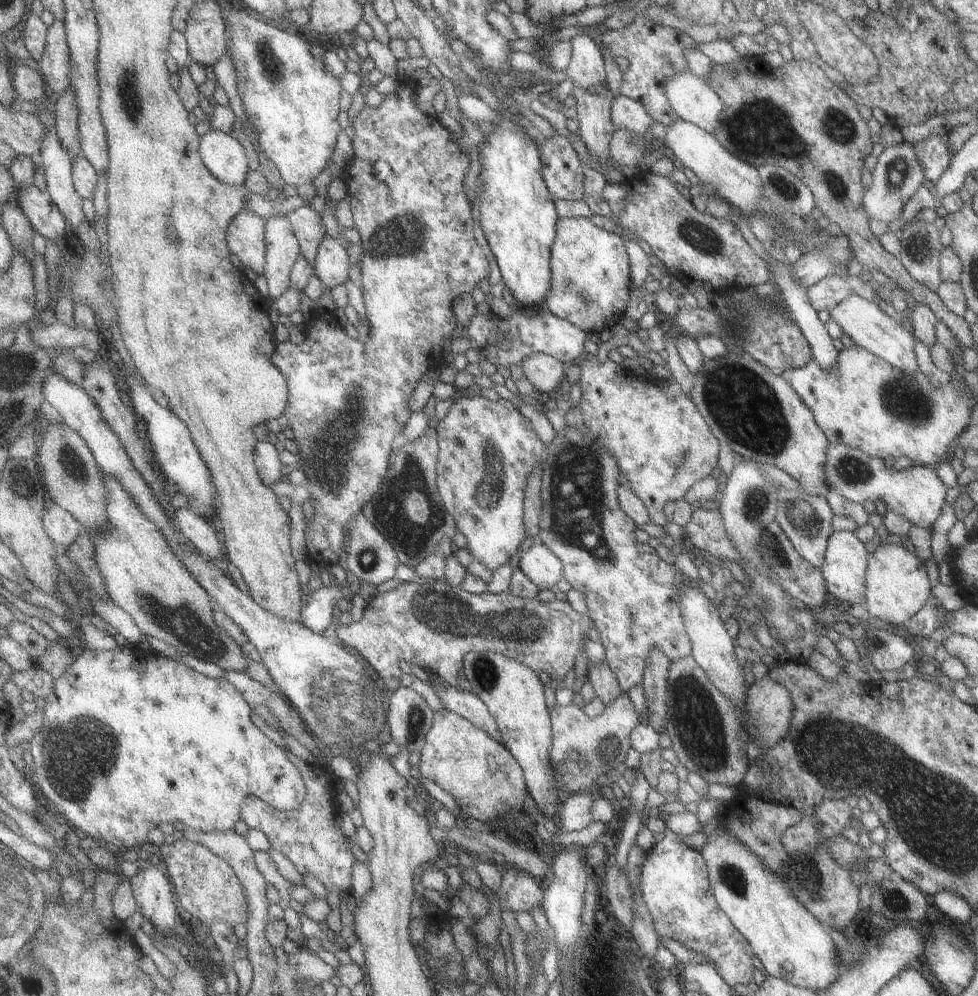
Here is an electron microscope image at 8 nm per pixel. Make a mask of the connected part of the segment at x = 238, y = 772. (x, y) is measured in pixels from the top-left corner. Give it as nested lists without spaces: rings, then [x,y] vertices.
[[[135,647],[131,652],[124,650],[98,651],[83,648],[78,651],[77,662],[57,680],[57,686],[47,698],[44,708],[45,722],[42,731],[29,744],[29,755],[33,759],[31,774],[37,785],[42,789],[49,803],[55,806],[60,816],[84,831],[87,835],[100,839],[100,841],[114,848],[116,851],[132,849],[132,846],[143,845],[149,842],[150,830],[158,828],[160,824],[181,822],[186,828],[201,832],[226,833],[234,831],[236,824],[243,820],[243,806],[250,796],[258,796],[272,807],[284,810],[300,809],[306,802],[306,780],[298,766],[290,760],[286,750],[278,747],[274,740],[255,724],[253,707],[248,703],[244,694],[227,679],[210,678],[204,676],[181,661],[169,657],[155,656],[140,651]]]

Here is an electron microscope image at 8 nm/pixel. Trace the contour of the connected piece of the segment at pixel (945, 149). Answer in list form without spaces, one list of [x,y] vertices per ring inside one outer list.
[[[932,134],[928,138],[920,137],[918,142],[910,144],[926,182],[937,180],[948,169],[952,161],[948,135]]]

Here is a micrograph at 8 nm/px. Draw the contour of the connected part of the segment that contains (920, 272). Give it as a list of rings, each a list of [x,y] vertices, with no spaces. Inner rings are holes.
[[[906,224],[898,236],[901,250],[896,258],[908,275],[926,289],[937,291],[942,284],[939,257],[944,247],[934,224]]]

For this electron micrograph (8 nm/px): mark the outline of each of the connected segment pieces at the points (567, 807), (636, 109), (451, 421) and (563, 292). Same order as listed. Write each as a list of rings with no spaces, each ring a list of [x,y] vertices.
[[[591,792],[570,796],[560,804],[557,812],[556,825],[559,832],[580,831],[593,823],[591,805],[595,802]]]
[[[616,95],[611,107],[611,122],[615,129],[627,129],[646,136],[646,130],[654,120],[647,116],[644,108],[629,97]]]
[[[468,396],[468,398],[459,397],[455,405],[451,408],[449,414],[444,418],[444,420],[439,422],[437,426],[439,432],[439,440],[441,445],[441,456],[439,459],[439,470],[438,479],[439,492],[444,500],[447,510],[451,512],[452,516],[456,518],[459,524],[459,530],[468,539],[468,550],[470,554],[477,560],[480,564],[484,565],[488,570],[495,571],[498,566],[510,562],[511,558],[514,557],[520,545],[527,538],[526,528],[524,527],[523,520],[523,499],[525,498],[525,487],[528,474],[533,470],[537,463],[542,462],[544,457],[544,450],[546,445],[539,440],[537,435],[534,433],[533,429],[530,428],[530,422],[514,408],[513,404],[502,398],[493,402],[484,398],[483,396]]]
[[[583,217],[559,218],[555,236],[549,259],[551,293],[540,308],[584,333],[599,334],[618,326],[625,316],[632,290],[630,264],[622,237],[602,230]]]

